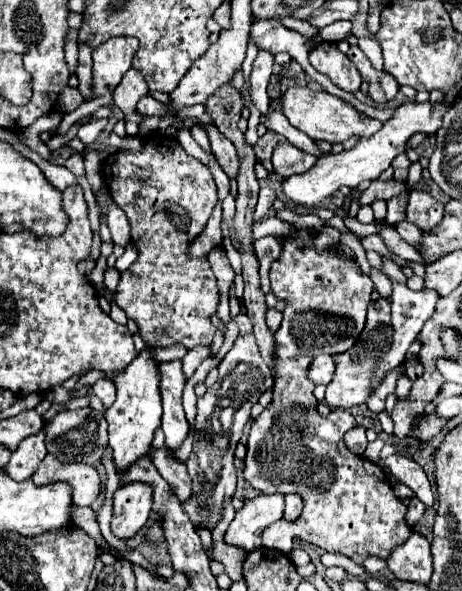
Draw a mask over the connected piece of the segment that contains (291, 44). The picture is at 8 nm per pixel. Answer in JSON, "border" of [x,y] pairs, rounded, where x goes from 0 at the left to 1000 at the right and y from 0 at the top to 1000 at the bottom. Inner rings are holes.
{"border":[[[550,34],[545,47],[541,47],[541,64],[558,78],[558,85],[580,85],[584,91],[623,88],[636,102],[645,102],[645,108],[658,115],[658,122],[699,147],[701,154],[740,166],[779,190],[790,190],[797,196],[829,208],[851,196],[855,184],[820,186],[801,181],[773,169],[762,157],[732,149],[706,127],[688,124],[667,105],[667,81],[662,81],[667,64],[619,47],[610,37],[602,37],[602,34]]]}

